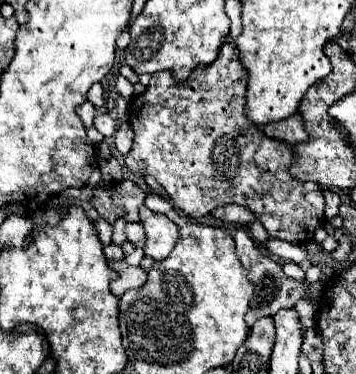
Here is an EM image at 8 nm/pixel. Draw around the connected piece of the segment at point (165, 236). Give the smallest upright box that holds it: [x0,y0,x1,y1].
[139,205,179,261]

